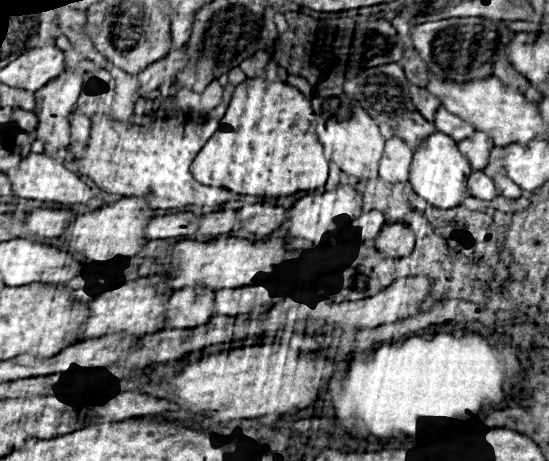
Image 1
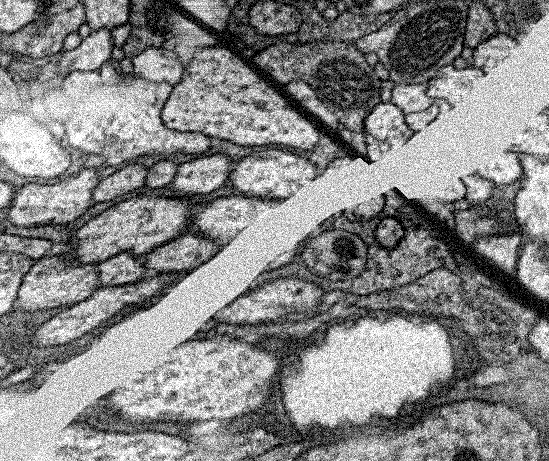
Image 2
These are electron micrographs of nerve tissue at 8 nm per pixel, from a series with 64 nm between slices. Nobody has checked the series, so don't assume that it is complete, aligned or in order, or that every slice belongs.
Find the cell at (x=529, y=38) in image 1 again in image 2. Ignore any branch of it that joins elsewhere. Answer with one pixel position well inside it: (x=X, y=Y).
(x=498, y=55)

